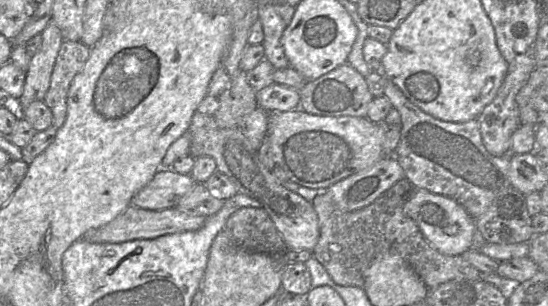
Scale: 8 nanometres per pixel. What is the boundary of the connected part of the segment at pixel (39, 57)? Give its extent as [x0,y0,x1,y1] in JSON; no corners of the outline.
[16,21,64,108]

